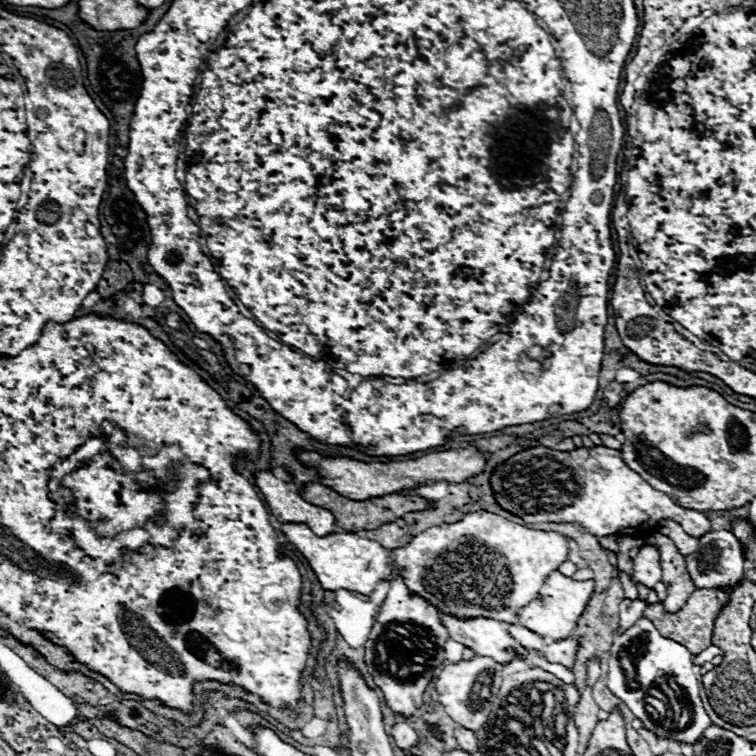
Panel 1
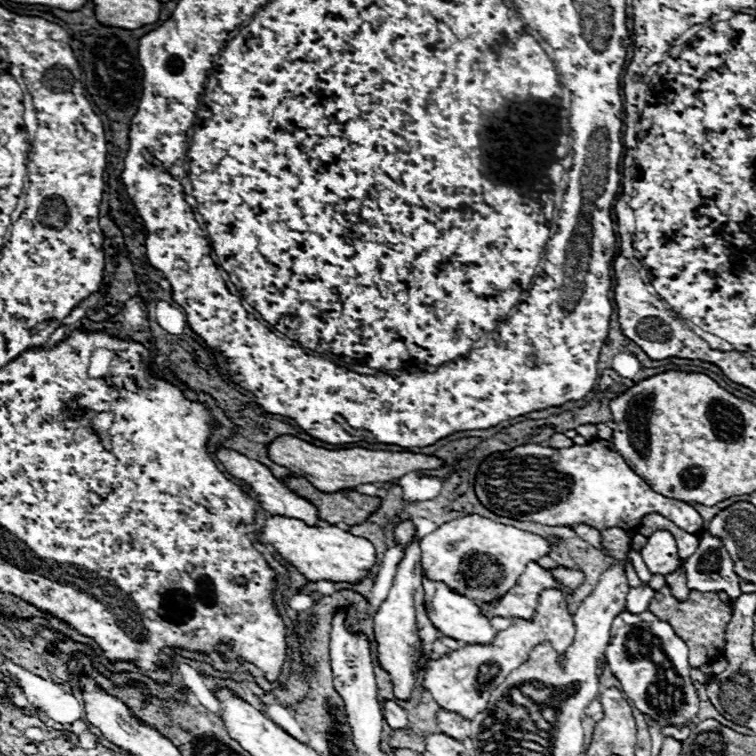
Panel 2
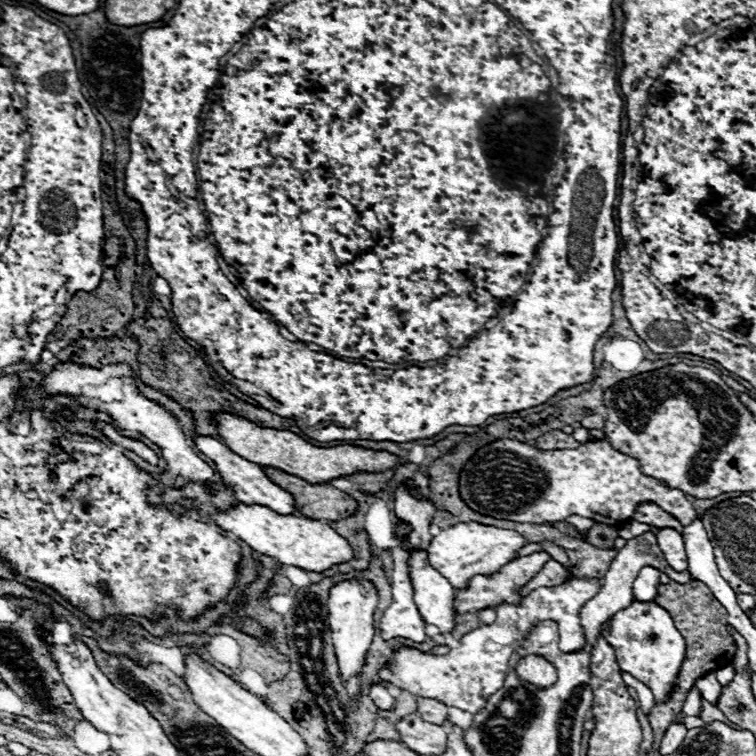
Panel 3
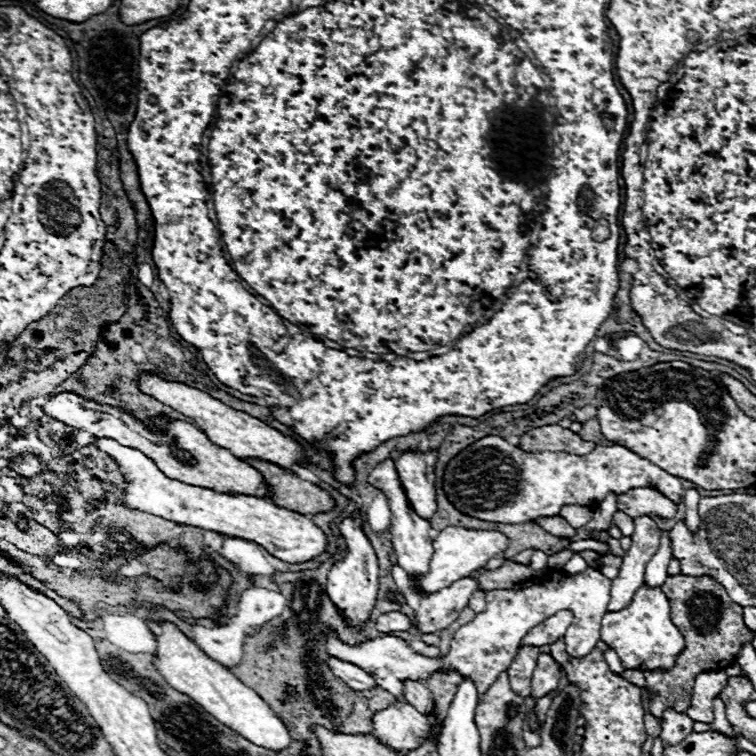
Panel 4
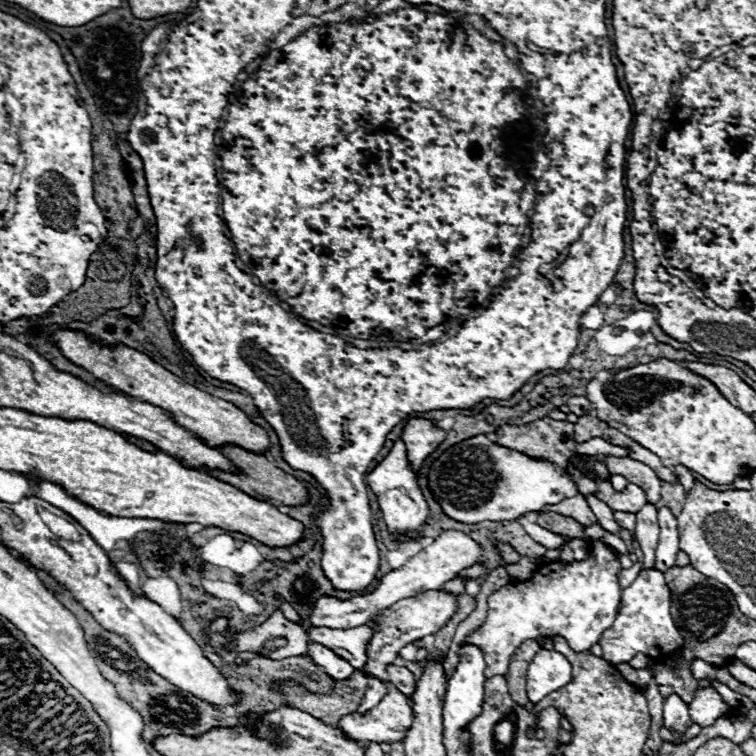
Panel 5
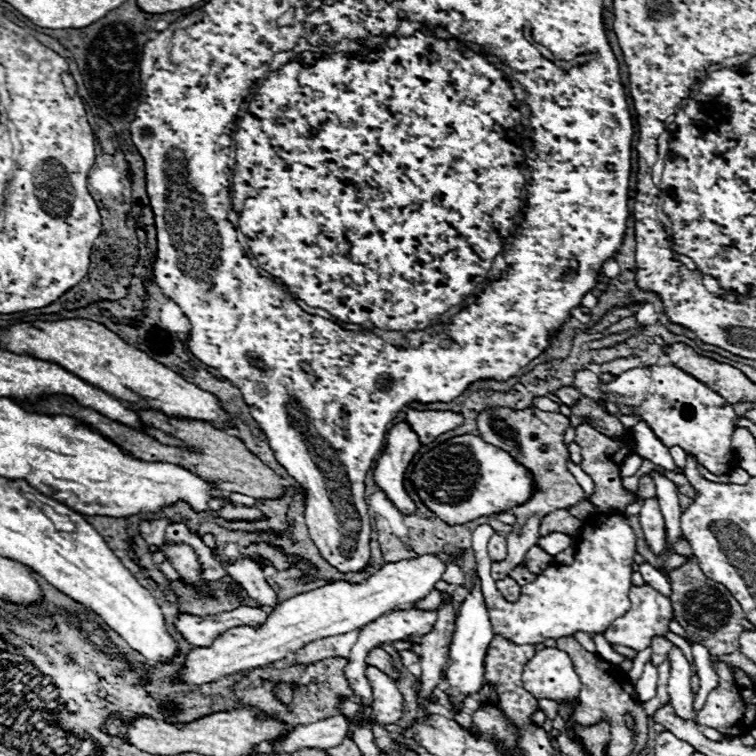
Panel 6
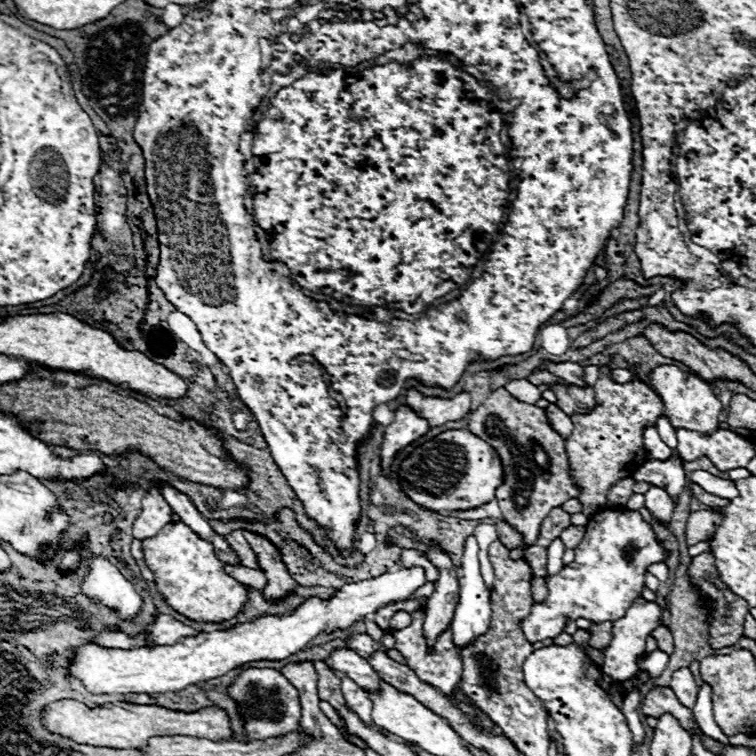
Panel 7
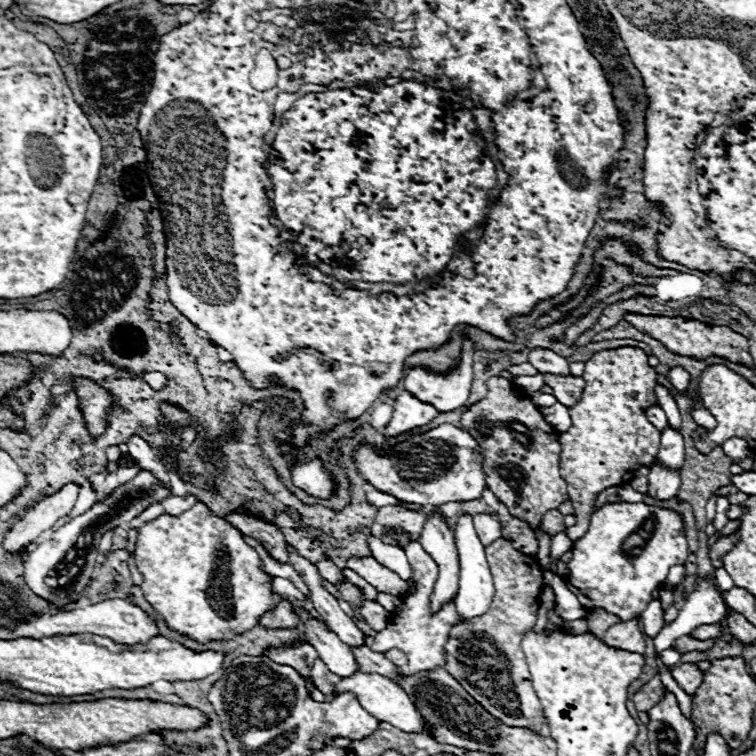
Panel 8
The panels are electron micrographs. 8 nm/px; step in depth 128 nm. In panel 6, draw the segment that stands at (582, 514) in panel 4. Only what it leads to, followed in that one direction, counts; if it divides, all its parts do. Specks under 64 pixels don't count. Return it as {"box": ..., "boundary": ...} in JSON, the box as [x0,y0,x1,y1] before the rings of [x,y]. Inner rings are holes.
{"box":[478,408,584,580],"boundary":[[[494,408],[494,410],[484,410],[478,414],[478,432],[480,436],[496,446],[512,454],[518,462],[522,462],[534,476],[538,492],[532,496],[530,502],[524,506],[518,506],[512,510],[512,514],[518,518],[518,522],[512,526],[512,534],[506,536],[508,540],[508,552],[502,562],[492,562],[492,578],[494,580],[504,580],[510,570],[520,566],[524,562],[524,556],[530,546],[536,544],[538,540],[538,526],[540,520],[560,508],[570,508],[576,506],[578,502],[584,500],[584,490],[578,486],[574,476],[568,470],[568,460],[570,452],[568,446],[564,444],[564,432],[570,428],[570,420],[562,414],[554,412],[542,412],[538,408],[528,408],[528,410],[510,410],[510,408]]]}

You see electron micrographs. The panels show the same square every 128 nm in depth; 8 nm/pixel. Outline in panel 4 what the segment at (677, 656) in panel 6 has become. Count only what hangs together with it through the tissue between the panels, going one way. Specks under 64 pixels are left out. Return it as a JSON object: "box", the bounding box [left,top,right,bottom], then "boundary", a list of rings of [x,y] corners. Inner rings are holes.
{"box":[662,710,694,746],"boundary":[[[666,710],[664,722],[662,722],[662,740],[670,746],[674,746],[676,742],[682,742],[692,732],[692,724],[694,720],[688,718],[686,714]]]}

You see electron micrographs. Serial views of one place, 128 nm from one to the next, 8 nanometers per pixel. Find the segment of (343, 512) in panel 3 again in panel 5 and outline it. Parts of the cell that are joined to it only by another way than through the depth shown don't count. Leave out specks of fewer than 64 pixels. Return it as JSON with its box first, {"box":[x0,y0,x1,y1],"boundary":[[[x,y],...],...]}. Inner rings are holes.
{"box":[212,446,310,506],"boundary":[[[224,446],[224,448],[220,448],[220,452],[226,454],[242,470],[242,474],[228,474],[228,472],[222,472],[222,470],[214,470],[212,472],[214,478],[220,478],[220,480],[236,486],[238,490],[244,490],[246,494],[250,494],[254,498],[260,498],[260,500],[266,500],[266,502],[270,502],[274,506],[302,506],[302,504],[306,504],[310,500],[308,498],[308,488],[302,482],[298,482],[294,476],[286,474],[284,470],[276,468],[264,456],[252,454],[248,450],[238,448],[238,446]]]}

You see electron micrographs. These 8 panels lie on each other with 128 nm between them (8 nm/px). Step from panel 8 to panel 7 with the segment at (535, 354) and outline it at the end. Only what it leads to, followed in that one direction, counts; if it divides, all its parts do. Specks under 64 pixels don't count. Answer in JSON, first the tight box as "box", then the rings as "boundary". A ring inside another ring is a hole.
{"box":[548,362,586,386],"boundary":[[[548,362],[548,370],[560,378],[564,378],[568,384],[574,384],[574,386],[586,386],[584,382],[584,368],[576,362],[560,362],[560,364],[552,364]]]}

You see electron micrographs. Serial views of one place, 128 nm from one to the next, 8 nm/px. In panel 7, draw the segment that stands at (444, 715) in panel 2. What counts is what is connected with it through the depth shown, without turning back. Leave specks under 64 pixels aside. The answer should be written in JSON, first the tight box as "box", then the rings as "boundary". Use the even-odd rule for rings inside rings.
{"box":[348,634,376,658],"boundary":[[[356,634],[352,640],[350,640],[350,644],[348,644],[348,648],[350,650],[356,650],[356,654],[360,654],[362,658],[370,658],[376,650],[374,650],[374,640],[368,636],[368,634]]]}

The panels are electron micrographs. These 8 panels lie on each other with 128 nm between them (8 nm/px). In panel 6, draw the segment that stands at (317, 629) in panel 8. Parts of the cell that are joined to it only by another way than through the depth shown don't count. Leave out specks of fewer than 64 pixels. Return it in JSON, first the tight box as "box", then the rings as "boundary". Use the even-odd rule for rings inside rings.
{"box":[366,666,402,728],"boundary":[[[370,666],[366,670],[368,680],[372,684],[374,690],[374,698],[376,698],[376,714],[374,714],[374,722],[382,728],[386,728],[386,724],[398,724],[402,718],[402,694],[396,686],[396,682],[392,678],[388,678],[384,672],[380,672],[378,668]]]}

